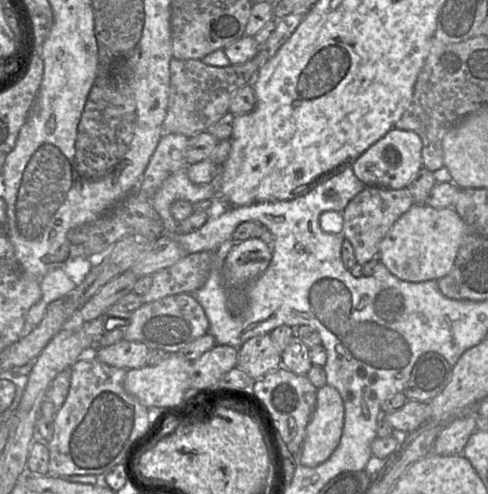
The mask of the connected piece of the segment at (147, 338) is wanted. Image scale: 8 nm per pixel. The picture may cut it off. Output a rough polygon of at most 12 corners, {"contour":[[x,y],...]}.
{"contour":[[191,294],[142,304],[123,339],[176,353],[207,334]]}

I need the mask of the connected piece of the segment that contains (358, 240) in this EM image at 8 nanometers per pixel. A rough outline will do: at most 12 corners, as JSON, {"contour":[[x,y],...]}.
{"contour":[[366,186],[344,209],[357,264],[414,204],[406,188]]}

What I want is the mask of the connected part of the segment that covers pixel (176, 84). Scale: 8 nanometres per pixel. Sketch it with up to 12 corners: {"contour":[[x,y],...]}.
{"contour":[[269,59],[170,60],[163,134],[188,138],[227,112]]}

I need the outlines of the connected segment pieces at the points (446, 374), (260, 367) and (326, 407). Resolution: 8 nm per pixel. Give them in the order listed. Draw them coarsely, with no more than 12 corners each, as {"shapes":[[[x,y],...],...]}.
{"shapes":[[[436,352],[416,361],[403,394],[429,402],[452,366]],[[270,334],[248,339],[237,365],[253,380],[282,366]],[[328,384],[306,428],[299,463],[316,467],[342,436],[340,393]]]}

